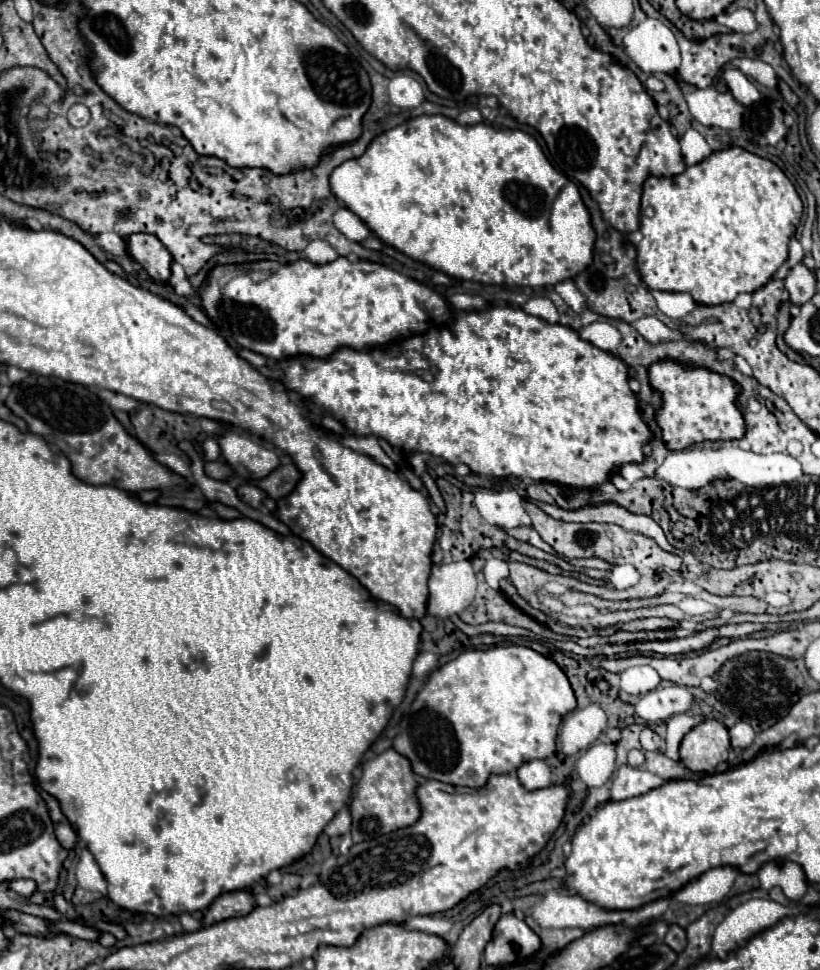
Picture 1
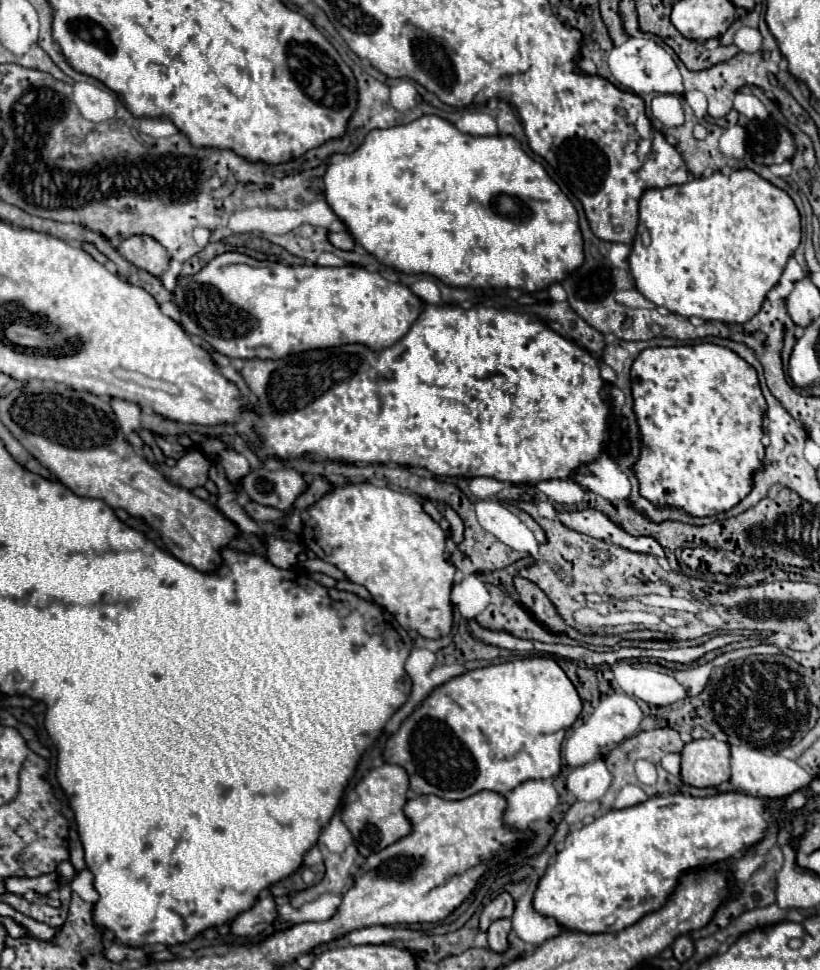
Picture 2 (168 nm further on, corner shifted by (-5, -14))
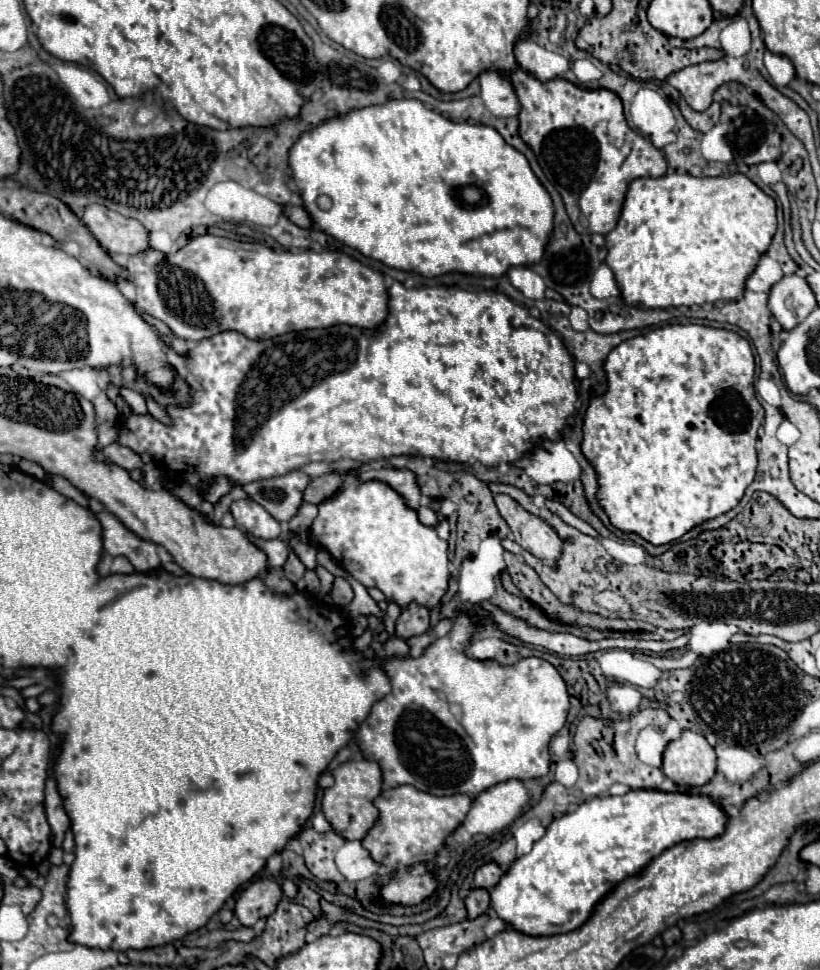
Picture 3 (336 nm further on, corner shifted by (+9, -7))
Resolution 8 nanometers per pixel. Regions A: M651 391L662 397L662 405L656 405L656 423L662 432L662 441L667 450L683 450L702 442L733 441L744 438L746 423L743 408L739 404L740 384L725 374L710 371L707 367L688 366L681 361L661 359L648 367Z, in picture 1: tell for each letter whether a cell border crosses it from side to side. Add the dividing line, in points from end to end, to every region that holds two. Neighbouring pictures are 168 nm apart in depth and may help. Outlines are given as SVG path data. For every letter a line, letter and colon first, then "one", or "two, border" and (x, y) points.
A: one

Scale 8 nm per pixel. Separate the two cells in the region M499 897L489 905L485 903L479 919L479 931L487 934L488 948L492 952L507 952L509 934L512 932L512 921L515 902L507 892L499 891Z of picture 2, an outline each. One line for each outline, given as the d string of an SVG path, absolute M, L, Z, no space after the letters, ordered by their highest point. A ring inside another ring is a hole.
M499 891L499 897L493 899L489 905L485 903L479 919L479 931L486 933L491 923L498 919L510 919L513 916L515 902L507 892Z
M498 919L488 927L487 939L488 948L492 952L507 952L509 943L509 934L512 932L512 921L510 919Z

